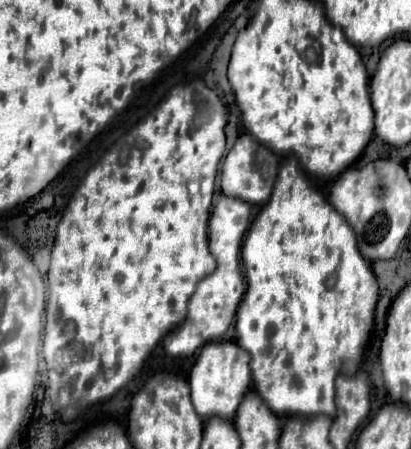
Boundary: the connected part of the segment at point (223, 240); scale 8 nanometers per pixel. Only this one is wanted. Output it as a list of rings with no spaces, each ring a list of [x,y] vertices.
[[[223,194],[219,196],[213,208],[213,214],[209,218],[209,248],[217,258],[217,268],[215,272],[211,272],[199,282],[195,296],[189,300],[187,320],[179,326],[179,330],[171,332],[165,338],[163,348],[169,356],[175,356],[175,358],[193,356],[205,342],[219,340],[229,330],[237,312],[237,304],[247,288],[247,282],[241,270],[241,242],[249,226],[249,214],[251,214],[251,208],[243,200],[233,200]]]

